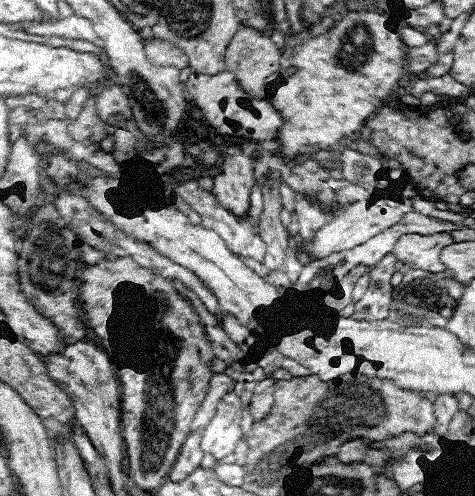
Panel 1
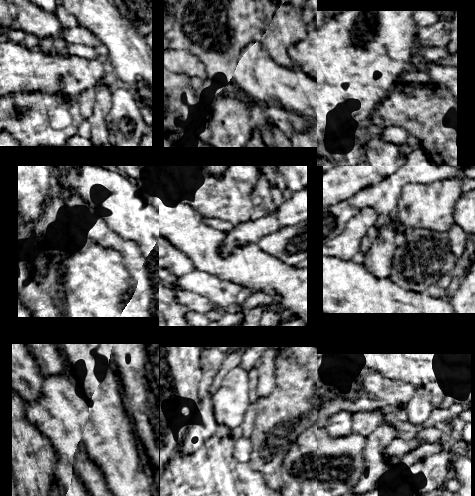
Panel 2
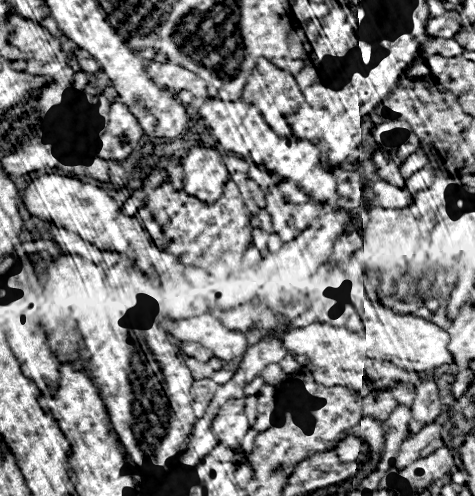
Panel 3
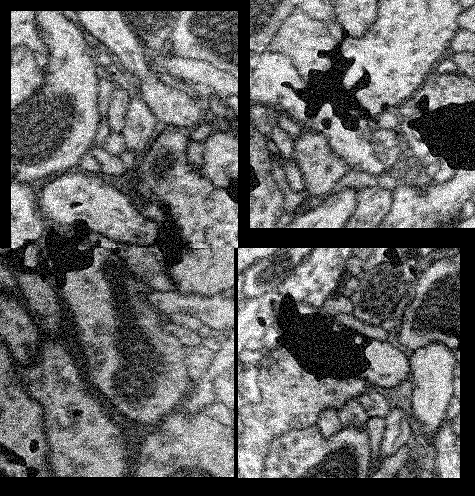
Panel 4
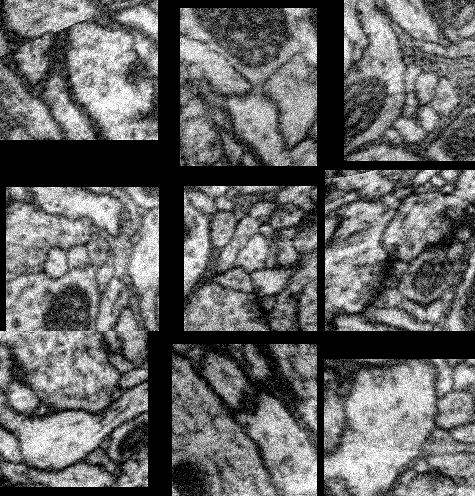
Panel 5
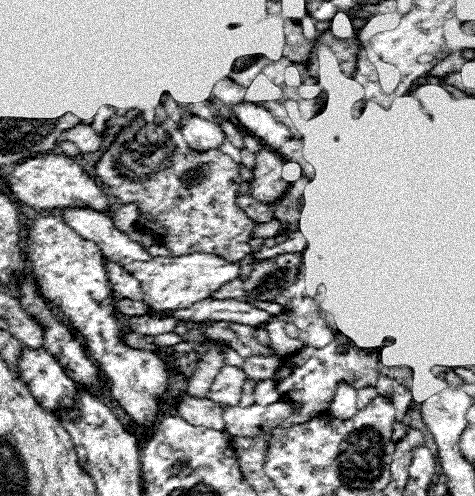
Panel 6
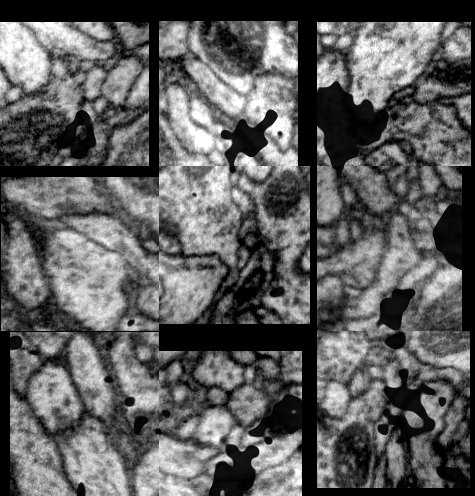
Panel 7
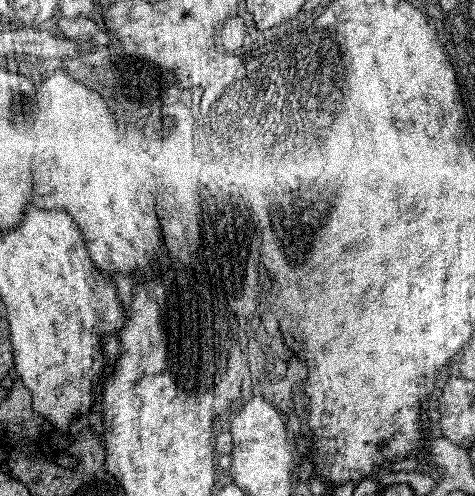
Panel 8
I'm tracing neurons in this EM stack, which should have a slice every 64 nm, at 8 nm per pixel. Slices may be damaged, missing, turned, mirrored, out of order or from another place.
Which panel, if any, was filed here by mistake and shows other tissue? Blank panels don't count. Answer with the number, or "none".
8

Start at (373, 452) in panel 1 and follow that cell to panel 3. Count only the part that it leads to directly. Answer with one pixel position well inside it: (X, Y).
(379, 405)

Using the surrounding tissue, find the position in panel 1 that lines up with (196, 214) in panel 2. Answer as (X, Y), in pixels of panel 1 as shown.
(219, 243)

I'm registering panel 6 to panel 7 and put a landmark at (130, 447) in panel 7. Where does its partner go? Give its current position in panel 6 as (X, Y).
(136, 425)

